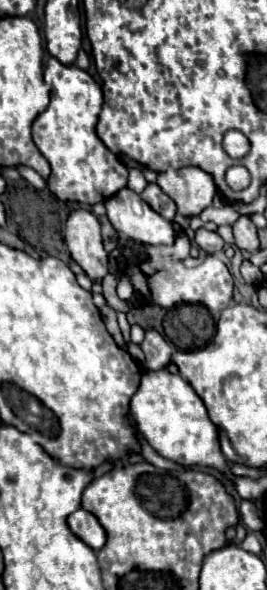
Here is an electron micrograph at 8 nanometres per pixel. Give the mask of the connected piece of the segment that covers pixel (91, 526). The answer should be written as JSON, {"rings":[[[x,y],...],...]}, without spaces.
{"rings":[[[78,509],[68,517],[68,527],[78,539],[82,539],[94,551],[98,551],[106,543],[106,533],[104,533],[102,525],[98,523],[98,519],[92,513],[88,513],[84,509]]]}

